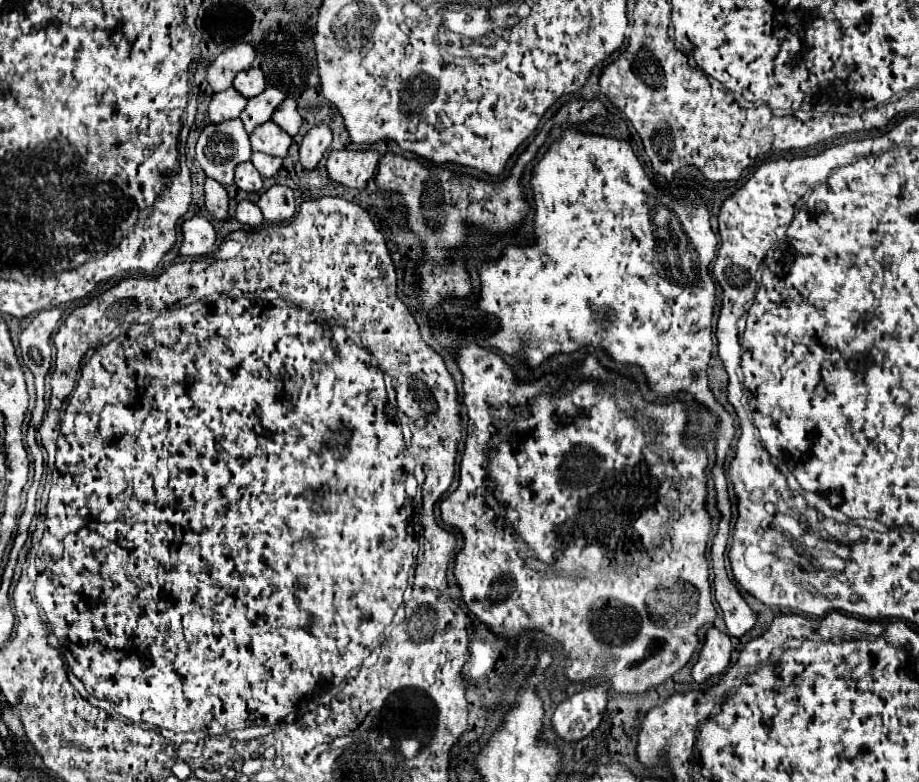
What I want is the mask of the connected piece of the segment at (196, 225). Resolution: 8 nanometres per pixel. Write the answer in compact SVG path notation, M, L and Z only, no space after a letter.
M193 216L191 220L185 220L181 226L181 246L179 254L181 256L203 256L211 250L215 244L215 230L209 218L203 216Z

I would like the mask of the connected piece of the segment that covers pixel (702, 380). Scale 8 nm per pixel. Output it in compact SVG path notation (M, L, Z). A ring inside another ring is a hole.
M565 130L563 136L545 152L543 160L537 162L531 186L535 190L537 242L533 246L509 246L499 262L483 264L479 270L479 308L499 322L497 332L493 332L499 344L493 346L527 360L529 366L539 366L557 352L571 354L581 346L605 348L615 362L639 364L645 370L649 386L657 394L673 396L677 392L689 392L697 396L697 402L721 416L721 428L709 434L711 438L717 438L719 458L713 474L721 510L719 532L711 546L711 558L715 572L715 600L723 610L727 632L741 638L755 628L757 616L725 570L725 548L731 534L731 500L727 492L725 458L735 438L735 422L717 402L707 380L707 364L713 348L711 324L717 304L717 286L709 276L709 264L715 258L718 244L707 208L697 200L695 190L687 192L689 200L671 200L667 194L657 190L647 178L629 142L605 136L587 136L573 130Z

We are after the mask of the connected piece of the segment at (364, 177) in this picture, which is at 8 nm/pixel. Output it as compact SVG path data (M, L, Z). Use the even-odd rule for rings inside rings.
M331 150L327 158L327 174L329 180L355 188L365 190L367 180L375 174L379 162L379 154L375 150Z

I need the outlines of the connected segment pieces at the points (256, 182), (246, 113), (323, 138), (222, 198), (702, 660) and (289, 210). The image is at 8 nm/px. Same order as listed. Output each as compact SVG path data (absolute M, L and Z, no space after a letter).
M243 162L235 170L235 184L243 192L259 192L263 188L263 176L251 162Z
M265 88L259 96L249 98L245 110L241 112L241 122L245 124L245 130L251 134L257 126L265 124L273 110L279 106L279 102L283 102L283 94L275 88Z
M325 124L315 126L301 142L299 148L299 162L305 170L315 170L319 160L329 152L331 146L331 130Z
M207 178L205 180L205 208L207 208L207 212L215 220L223 222L227 218L227 204L229 204L227 190L219 182Z
M711 628L705 636L705 644L699 652L699 660L693 666L693 680L705 684L709 678L721 676L731 660L731 640L725 632Z
M281 184L271 186L261 194L257 206L267 222L287 222L295 214L295 198L293 190Z

